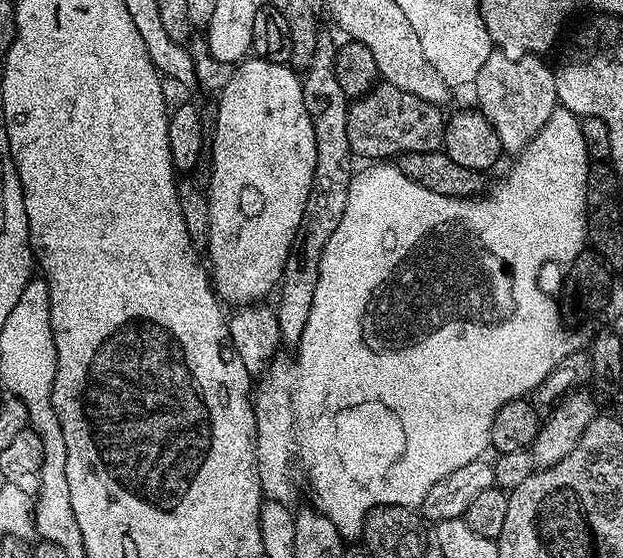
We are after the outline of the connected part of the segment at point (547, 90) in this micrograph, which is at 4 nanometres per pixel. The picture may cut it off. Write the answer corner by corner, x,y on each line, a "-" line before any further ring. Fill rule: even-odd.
494,50
493,54
487,57
487,65
479,69
475,80
478,103
476,106
481,114
493,122
502,152
520,153
539,133
539,129
543,129
543,125
559,105
554,68
548,67
541,59
544,58
533,53
513,59
502,51

